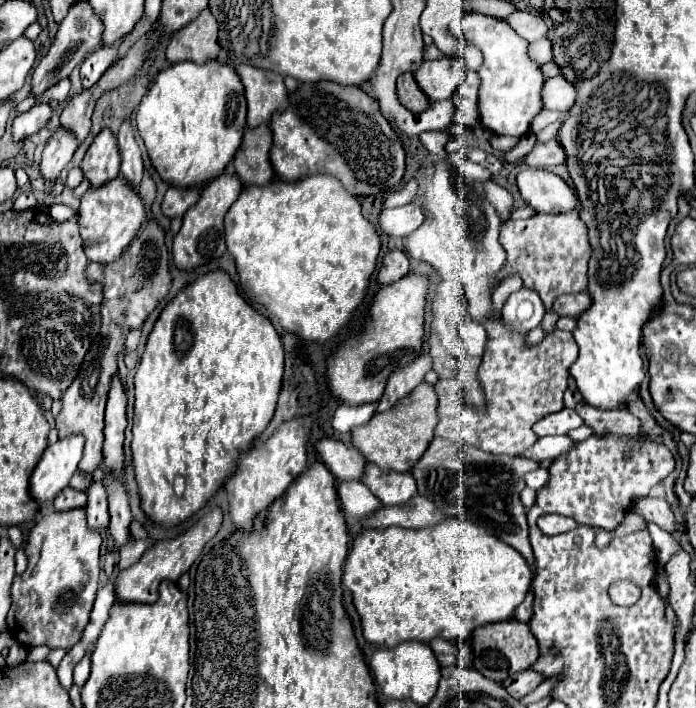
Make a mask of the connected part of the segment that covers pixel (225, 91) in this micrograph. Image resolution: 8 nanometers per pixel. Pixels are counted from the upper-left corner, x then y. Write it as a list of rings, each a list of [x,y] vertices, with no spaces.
[[[209,58],[205,64],[175,62],[161,70],[149,84],[137,110],[137,128],[149,152],[151,164],[165,182],[177,186],[195,186],[219,176],[231,162],[237,146],[241,144],[247,124],[245,88],[233,64],[219,58]]]

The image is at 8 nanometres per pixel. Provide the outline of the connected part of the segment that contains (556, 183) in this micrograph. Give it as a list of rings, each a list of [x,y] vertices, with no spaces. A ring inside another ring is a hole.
[[[527,168],[525,172],[519,172],[517,186],[523,200],[541,214],[563,214],[581,206],[575,188],[547,170]]]

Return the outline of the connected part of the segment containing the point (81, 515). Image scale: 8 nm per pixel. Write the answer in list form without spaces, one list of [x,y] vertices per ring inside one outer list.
[[[73,508],[65,512],[53,512],[43,516],[29,532],[25,544],[25,556],[29,560],[27,570],[13,580],[13,606],[7,614],[7,630],[11,636],[23,646],[49,646],[69,650],[77,638],[81,638],[81,630],[89,620],[89,610],[93,606],[93,598],[99,586],[99,548],[101,536],[97,530],[87,526],[85,508]]]

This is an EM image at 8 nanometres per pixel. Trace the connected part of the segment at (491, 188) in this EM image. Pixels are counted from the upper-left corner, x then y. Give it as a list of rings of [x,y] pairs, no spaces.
[[[491,180],[491,182],[485,184],[485,196],[489,198],[489,202],[493,202],[501,222],[507,222],[511,218],[511,210],[513,210],[513,196],[511,196],[511,192]]]

